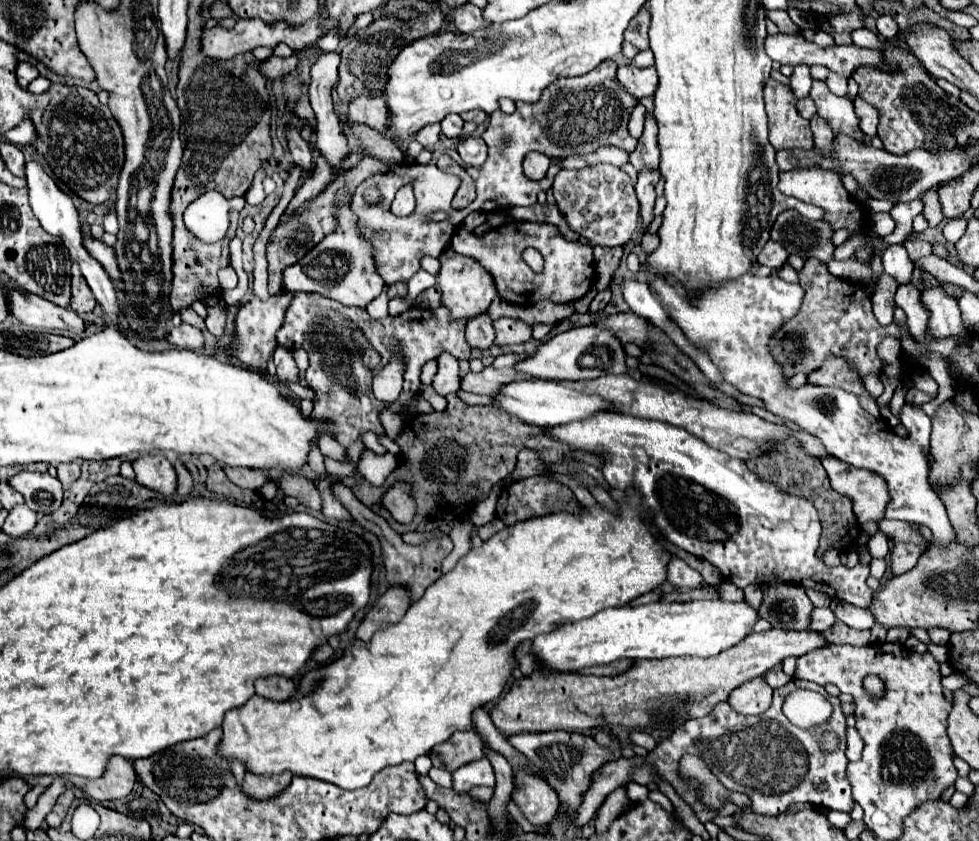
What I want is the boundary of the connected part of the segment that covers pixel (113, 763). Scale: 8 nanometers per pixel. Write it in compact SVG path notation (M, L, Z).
M112 755L108 759L108 765L104 773L98 779L84 779L80 789L90 795L94 801L104 801L104 799L124 799L132 787L134 787L136 775L132 761Z

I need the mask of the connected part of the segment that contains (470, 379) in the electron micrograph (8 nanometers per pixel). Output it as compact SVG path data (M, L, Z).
M516 353L500 355L490 367L484 367L480 373L470 371L468 375L464 375L460 379L460 389L478 393L478 395L492 395L502 383L514 381L514 379L526 379L528 375L514 371L514 363L518 359L524 359L524 355L516 355Z

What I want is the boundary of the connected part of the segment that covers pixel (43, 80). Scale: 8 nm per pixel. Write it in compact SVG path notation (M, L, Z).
M38 75L30 85L28 85L28 91L30 93L46 93L48 89L50 89L50 79L48 77L42 77L42 75Z

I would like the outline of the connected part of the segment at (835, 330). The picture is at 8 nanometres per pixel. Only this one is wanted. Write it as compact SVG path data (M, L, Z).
M806 259L804 267L798 271L800 287L804 289L804 301L800 311L786 321L768 341L768 351L774 361L782 367L786 379L804 371L810 375L812 371L820 369L824 357L842 357L850 363L860 377L868 373L882 373L882 361L878 357L878 345L886 337L894 337L902 341L902 331L908 331L908 321L902 325L892 321L890 325L882 327L872 311L872 299L862 285L850 283L848 279L834 277L826 265L818 259Z

